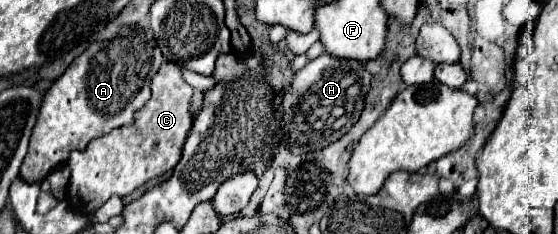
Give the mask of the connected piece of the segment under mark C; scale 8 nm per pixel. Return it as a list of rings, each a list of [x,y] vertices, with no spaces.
[[[163,61],[151,81],[151,99],[137,111],[133,125],[113,129],[109,135],[93,139],[83,151],[73,151],[69,157],[71,179],[67,185],[67,201],[83,215],[91,215],[111,195],[125,197],[145,181],[171,171],[179,159],[183,143],[189,135],[193,119],[189,115],[189,97],[193,87],[181,77],[181,67],[173,61]]]

